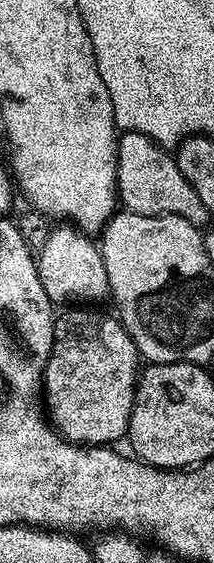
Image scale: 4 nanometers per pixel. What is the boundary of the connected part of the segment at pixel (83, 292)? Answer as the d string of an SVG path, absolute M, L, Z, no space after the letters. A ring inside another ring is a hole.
M61 223L47 237L41 251L38 250L36 265L38 277L45 293L54 304L97 303L110 294L108 276L98 244L82 230L72 224ZM67 301L67 302L65 302Z

